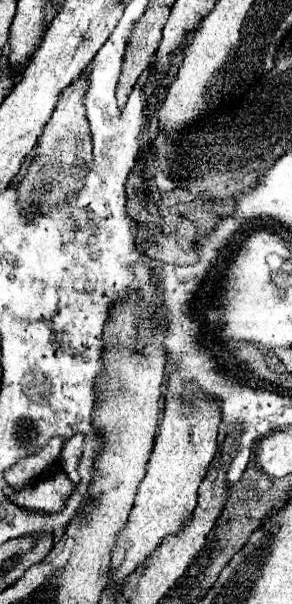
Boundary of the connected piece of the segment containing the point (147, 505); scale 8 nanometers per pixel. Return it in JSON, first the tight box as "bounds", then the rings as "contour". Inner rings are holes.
{"bounds":[110,397,218,585],"contour":[[[178,397],[166,399],[160,435],[156,437],[144,481],[140,483],[140,489],[136,493],[128,523],[124,525],[120,535],[116,535],[116,545],[110,555],[110,585],[122,583],[148,559],[148,555],[152,555],[152,551],[168,535],[180,533],[192,519],[192,511],[198,503],[198,487],[218,451],[218,425],[218,403],[196,399],[194,409],[188,411]]]}

